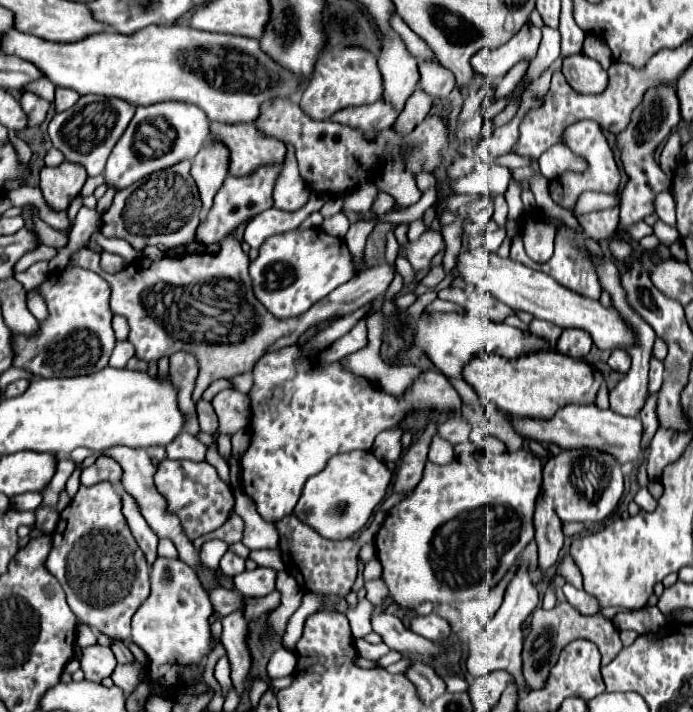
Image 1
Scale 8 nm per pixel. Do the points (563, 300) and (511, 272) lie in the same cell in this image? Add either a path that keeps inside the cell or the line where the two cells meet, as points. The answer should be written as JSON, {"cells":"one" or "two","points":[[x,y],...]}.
{"cells":"one","points":[[531,292]]}

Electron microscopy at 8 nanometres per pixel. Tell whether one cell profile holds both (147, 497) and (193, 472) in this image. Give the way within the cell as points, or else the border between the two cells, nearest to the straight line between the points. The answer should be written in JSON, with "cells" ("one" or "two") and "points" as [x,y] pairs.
{"cells":"two","points":[[157,466],[157,472],[154,476],[156,490],[159,490],[160,494],[164,495],[168,503],[168,512],[176,514],[180,519],[180,525]]}

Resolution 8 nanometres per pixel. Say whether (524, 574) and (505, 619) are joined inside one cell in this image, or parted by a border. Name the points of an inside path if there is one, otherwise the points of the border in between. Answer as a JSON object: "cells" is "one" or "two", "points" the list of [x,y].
{"cells":"one","points":[[514,597]]}

